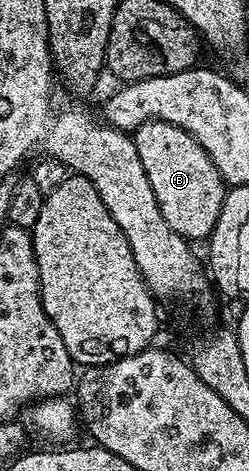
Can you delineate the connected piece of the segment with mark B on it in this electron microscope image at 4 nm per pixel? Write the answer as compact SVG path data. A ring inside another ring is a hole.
M158 120L138 126L133 131L133 137L137 144L137 156L141 156L145 176L149 176L149 188L153 188L153 196L157 196L165 224L169 224L169 228L182 238L210 239L217 216L221 216L225 183L213 160L209 160L205 148L201 148L189 132Z

